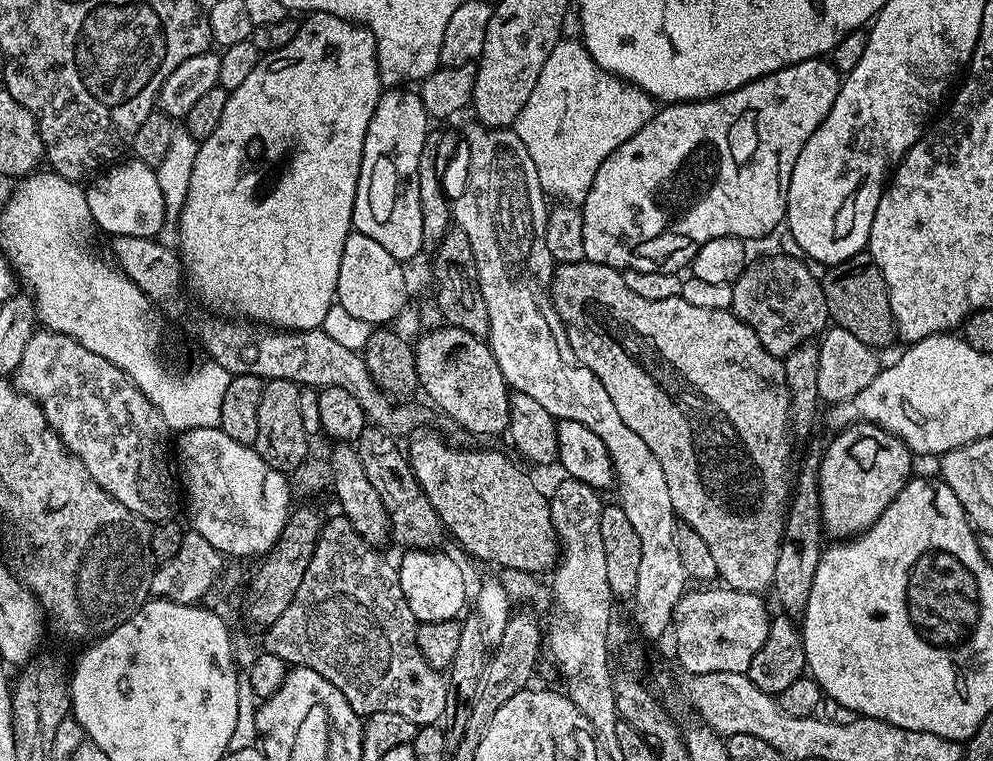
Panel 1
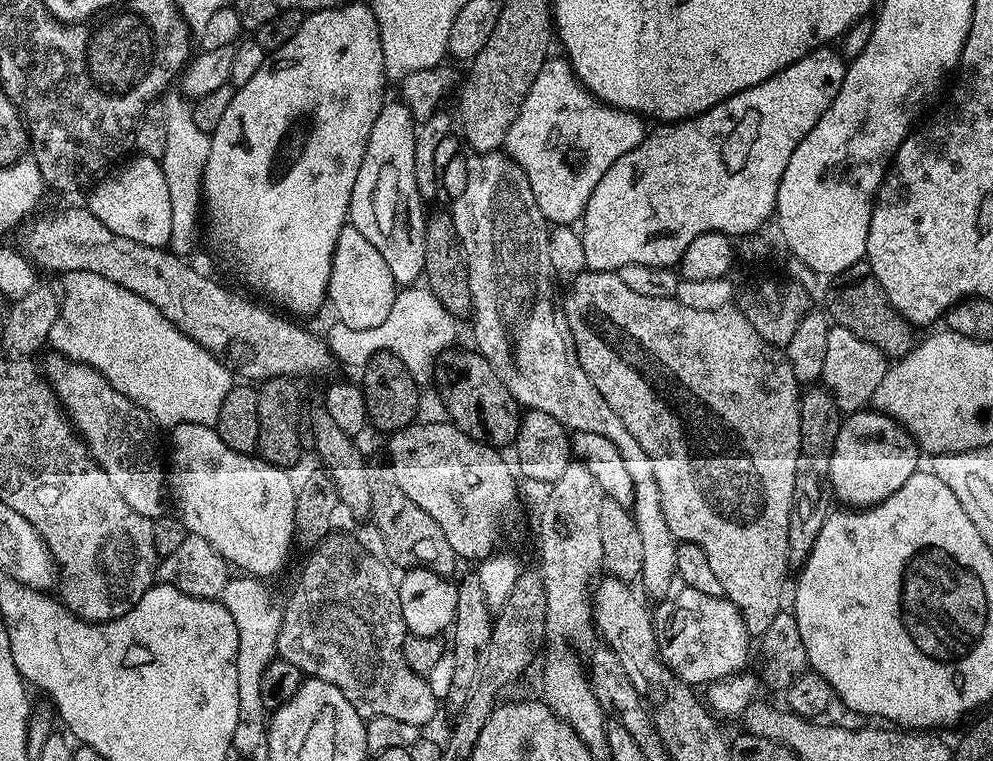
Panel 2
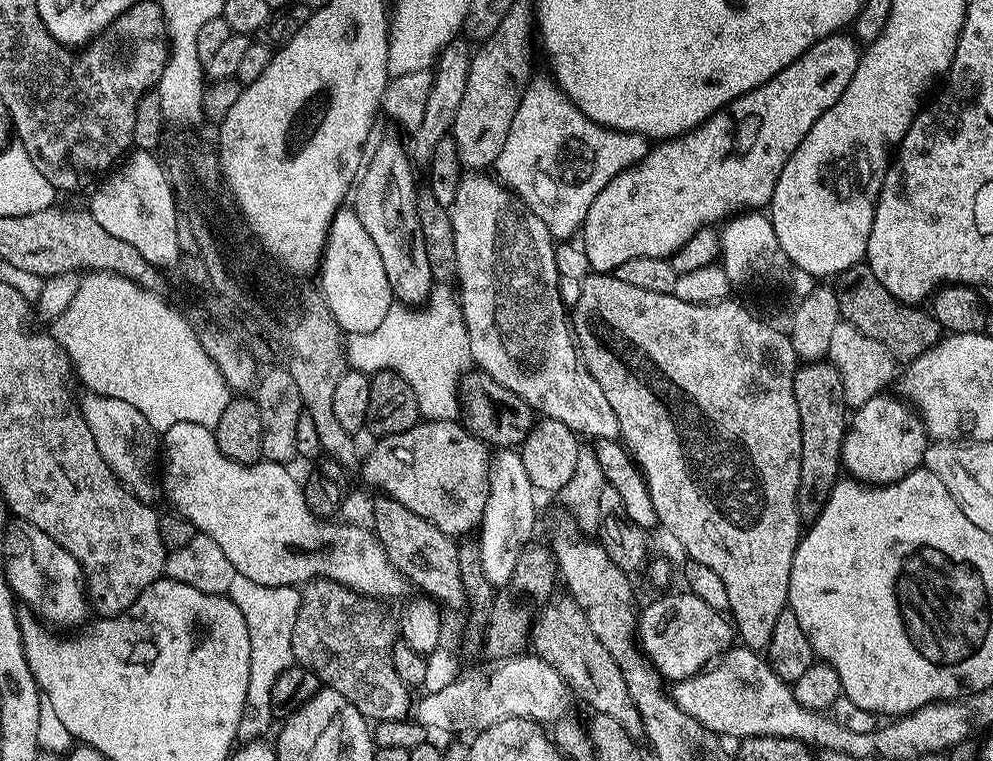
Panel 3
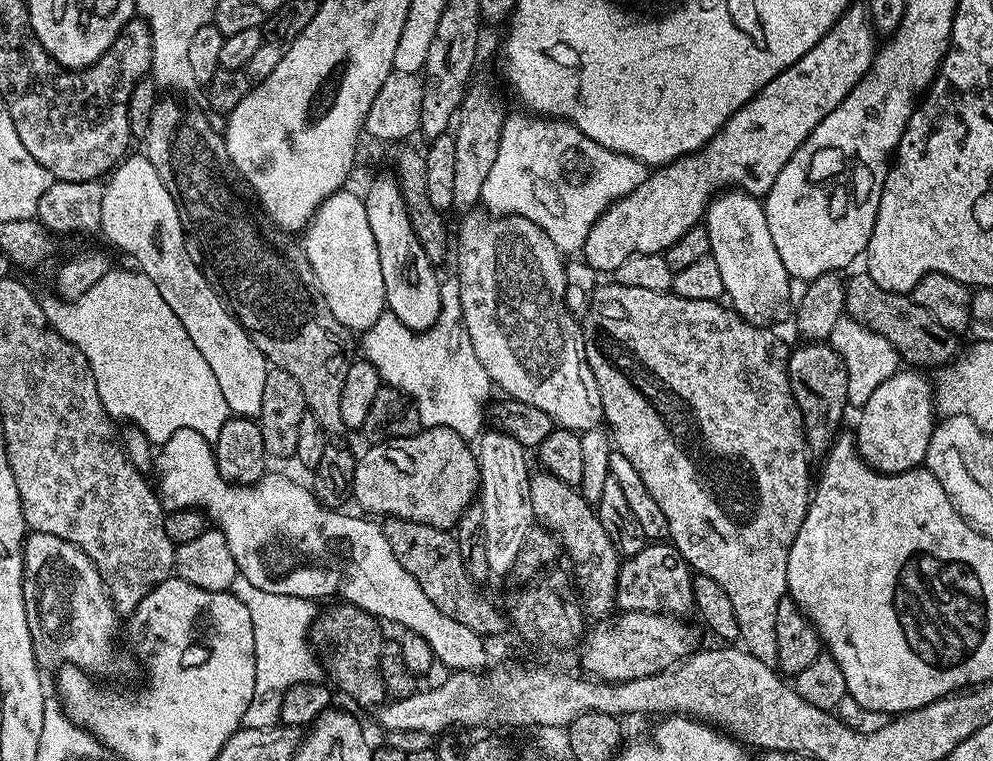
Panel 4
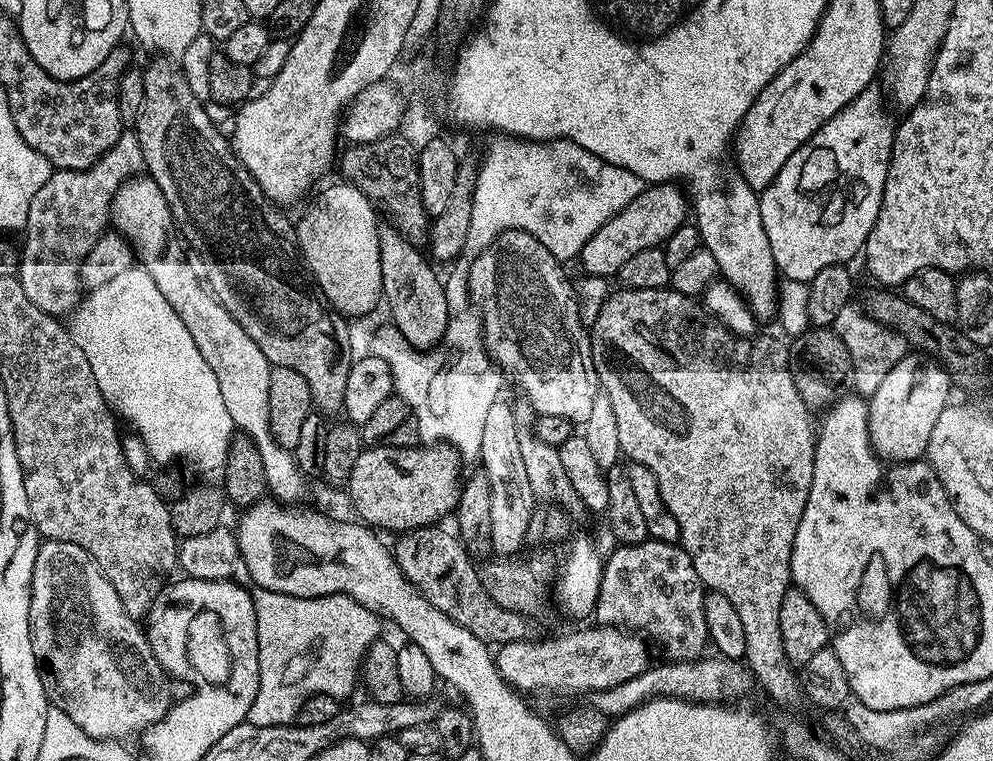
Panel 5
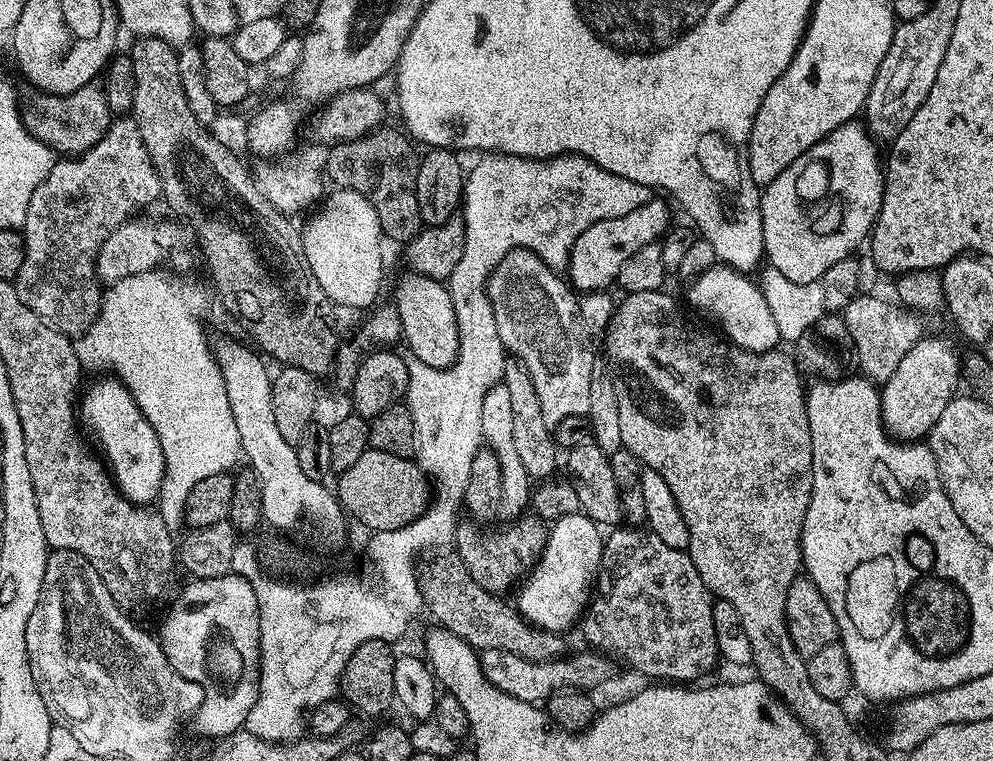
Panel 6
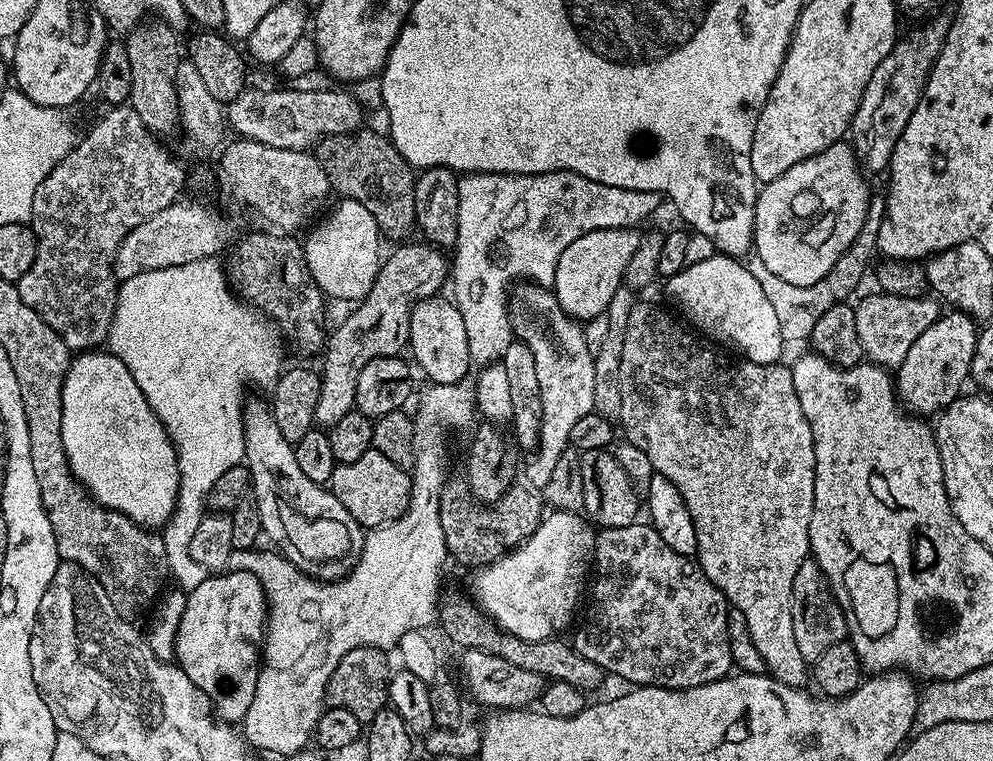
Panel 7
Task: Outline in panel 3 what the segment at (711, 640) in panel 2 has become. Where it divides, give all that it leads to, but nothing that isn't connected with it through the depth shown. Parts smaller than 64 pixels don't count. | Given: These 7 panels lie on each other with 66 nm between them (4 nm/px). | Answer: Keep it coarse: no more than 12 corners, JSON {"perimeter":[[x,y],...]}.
{"perimeter":[[681,590],[639,609],[638,647],[665,681],[734,644],[734,624]]}

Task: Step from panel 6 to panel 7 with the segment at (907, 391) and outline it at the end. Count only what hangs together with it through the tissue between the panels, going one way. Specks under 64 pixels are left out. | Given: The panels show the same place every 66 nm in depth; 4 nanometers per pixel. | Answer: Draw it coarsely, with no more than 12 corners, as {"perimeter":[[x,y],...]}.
{"perimeter":[[945,311],[894,372],[909,413],[965,391],[977,321]]}

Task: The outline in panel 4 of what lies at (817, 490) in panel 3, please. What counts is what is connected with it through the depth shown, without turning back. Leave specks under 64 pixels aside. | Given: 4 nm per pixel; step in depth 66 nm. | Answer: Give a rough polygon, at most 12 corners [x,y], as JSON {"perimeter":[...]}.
{"perimeter":[[800,342],[788,377],[809,453],[823,457],[849,411],[846,366]]}

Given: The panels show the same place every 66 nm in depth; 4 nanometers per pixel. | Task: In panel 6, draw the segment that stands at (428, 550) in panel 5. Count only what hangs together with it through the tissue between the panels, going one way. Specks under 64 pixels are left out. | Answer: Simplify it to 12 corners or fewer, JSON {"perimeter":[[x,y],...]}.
{"perimeter":[[455,555],[419,573],[426,612],[480,652],[533,662],[563,635],[529,626]]}

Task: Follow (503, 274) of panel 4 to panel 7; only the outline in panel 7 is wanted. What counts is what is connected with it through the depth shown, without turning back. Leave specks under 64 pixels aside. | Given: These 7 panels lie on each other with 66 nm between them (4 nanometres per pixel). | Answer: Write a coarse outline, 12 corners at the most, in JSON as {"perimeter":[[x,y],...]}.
{"perimeter":[[535,282],[511,293],[513,337],[542,394],[534,459],[558,462],[593,411],[583,327]]}

